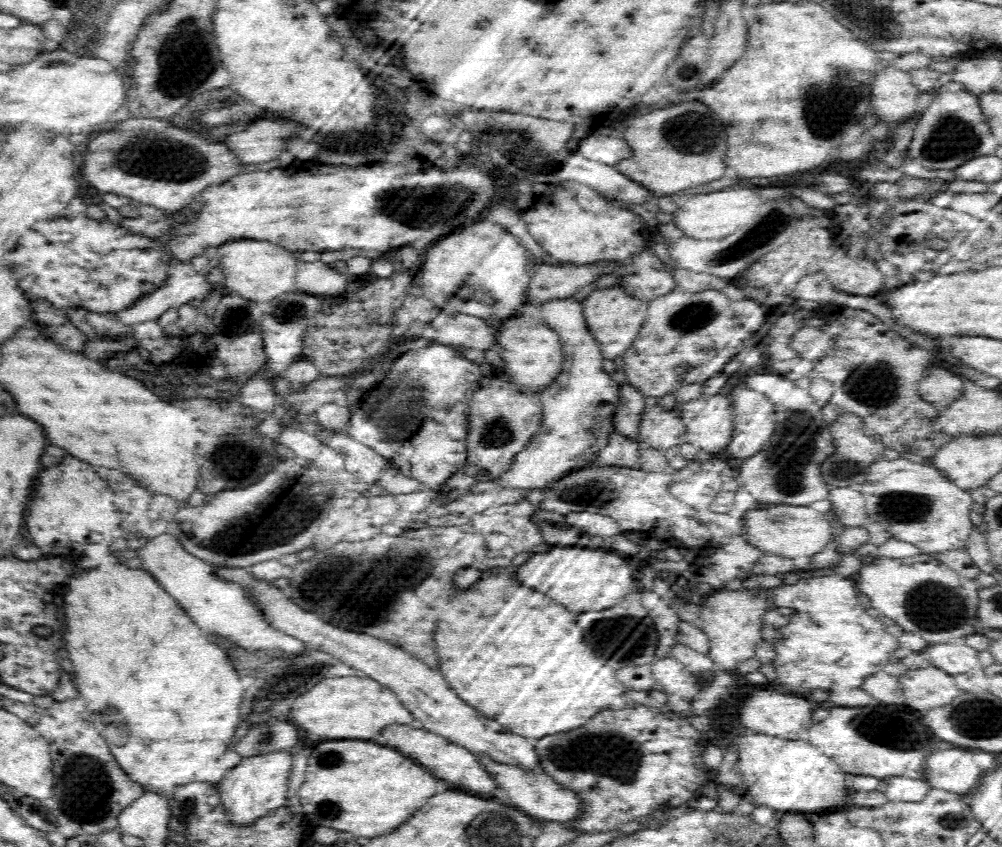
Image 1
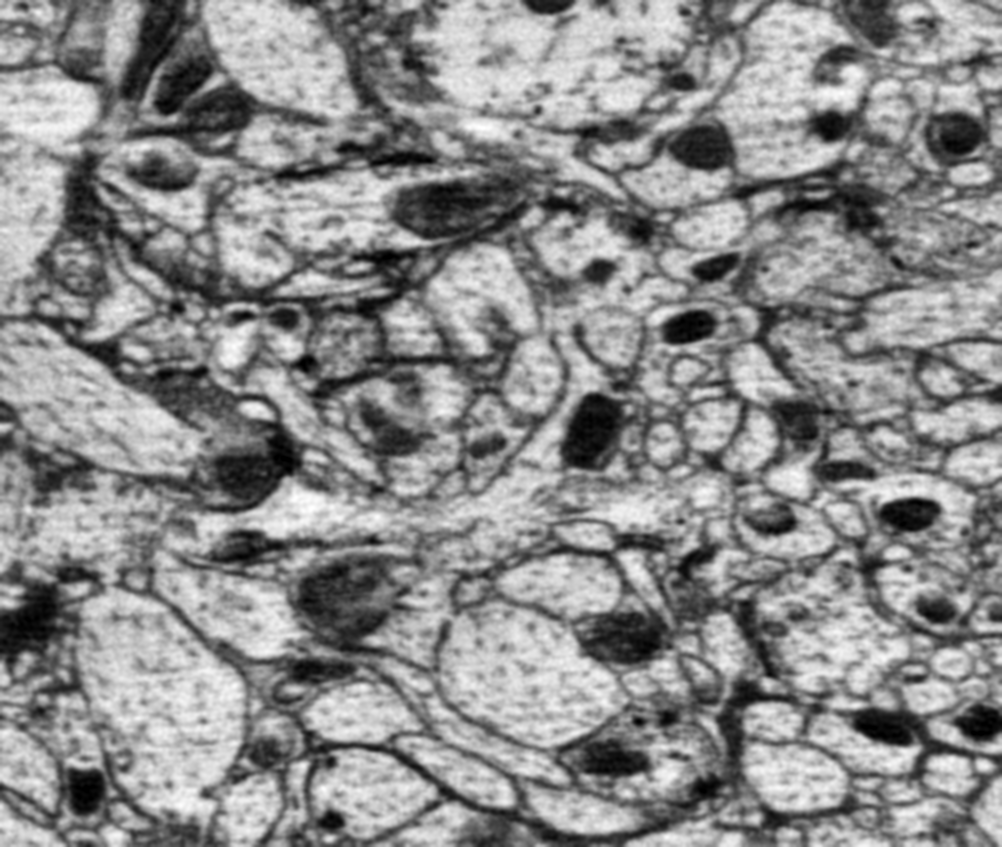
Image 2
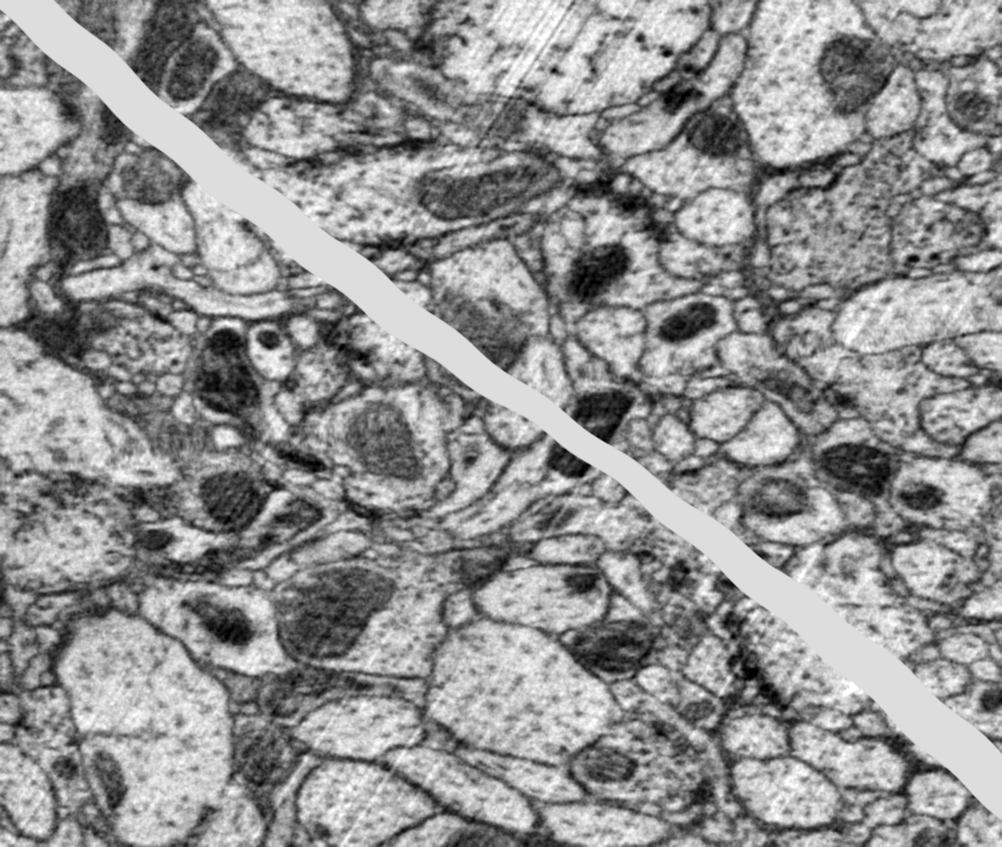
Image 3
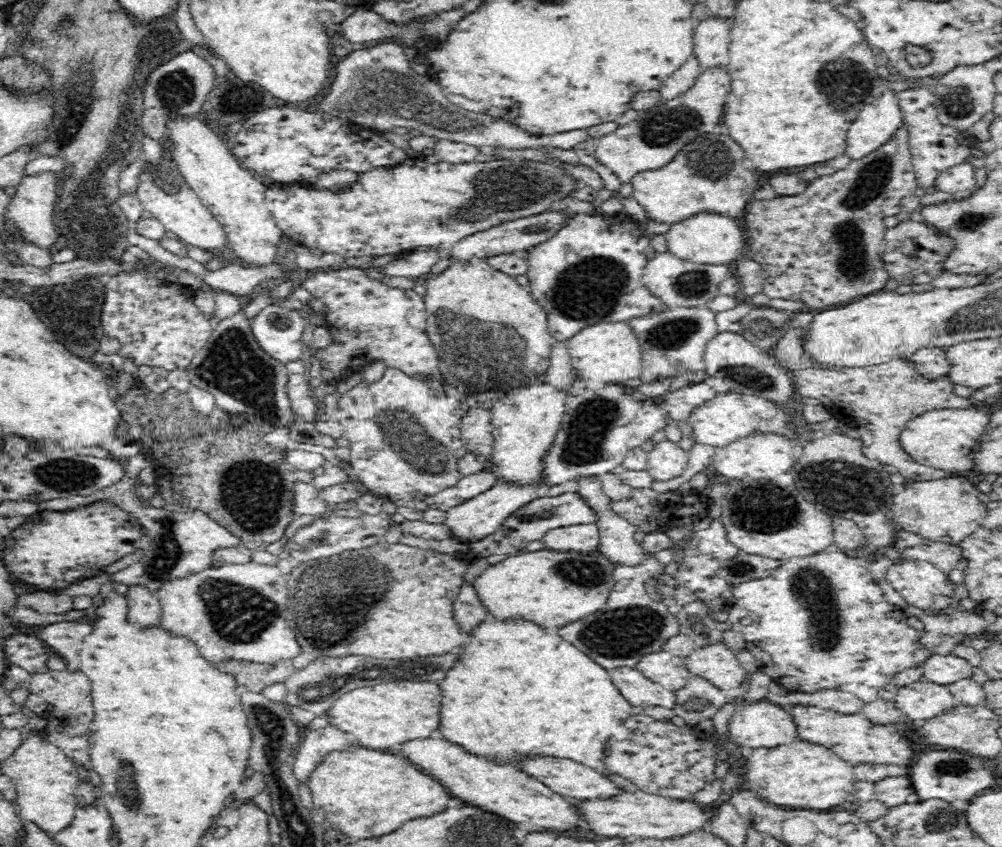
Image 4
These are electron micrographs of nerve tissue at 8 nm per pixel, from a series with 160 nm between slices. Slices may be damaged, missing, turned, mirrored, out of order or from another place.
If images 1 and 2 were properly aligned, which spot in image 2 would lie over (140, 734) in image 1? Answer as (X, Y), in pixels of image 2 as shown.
(140, 734)

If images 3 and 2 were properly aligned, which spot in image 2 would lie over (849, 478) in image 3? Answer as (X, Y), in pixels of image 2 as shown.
(838, 493)

